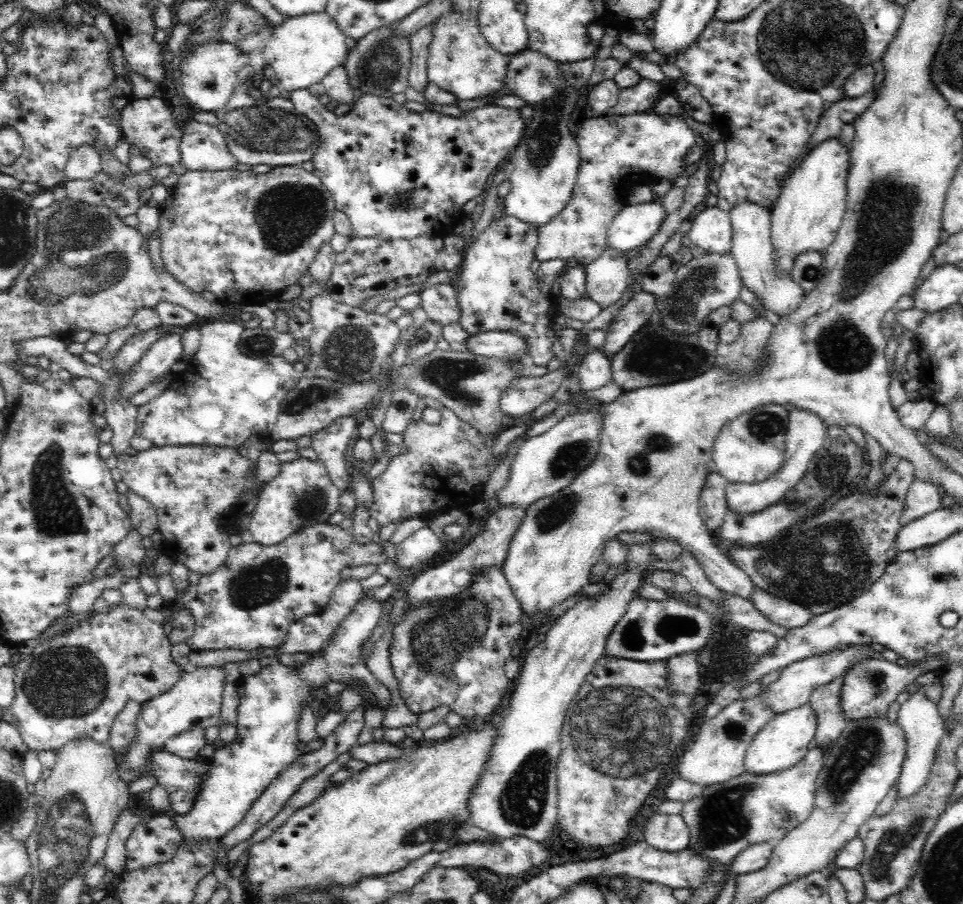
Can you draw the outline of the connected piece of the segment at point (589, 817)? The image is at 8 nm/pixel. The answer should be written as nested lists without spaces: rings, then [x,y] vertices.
[[[602,654],[596,660],[590,674],[586,676],[586,680],[582,683],[580,689],[575,694],[566,714],[562,721],[560,754],[556,760],[556,796],[557,796],[557,823],[562,827],[574,840],[578,840],[582,844],[588,846],[610,846],[622,843],[622,840],[628,835],[628,826],[632,821],[633,815],[643,805],[648,793],[654,788],[658,777],[662,774],[670,756],[674,754],[674,750],[682,744],[686,732],[688,732],[689,720],[684,715],[684,711],[678,710],[671,702],[671,684],[669,684],[669,666],[667,660],[626,660],[626,658],[616,658],[614,656]]]

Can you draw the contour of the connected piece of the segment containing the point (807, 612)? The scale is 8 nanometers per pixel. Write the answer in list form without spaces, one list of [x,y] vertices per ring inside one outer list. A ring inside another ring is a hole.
[[[755,587],[748,600],[770,622],[787,629],[804,626],[810,620],[810,616],[814,614],[812,609],[806,609],[794,602],[777,598],[758,587]]]

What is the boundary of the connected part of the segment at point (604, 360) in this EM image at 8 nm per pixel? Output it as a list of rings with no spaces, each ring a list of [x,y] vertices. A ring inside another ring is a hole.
[[[589,345],[576,371],[582,391],[596,390],[613,378],[610,358],[604,355],[604,348],[592,348]]]

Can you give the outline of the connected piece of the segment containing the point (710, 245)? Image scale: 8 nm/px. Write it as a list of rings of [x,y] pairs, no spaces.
[[[716,205],[694,212],[694,221],[688,237],[693,246],[703,248],[706,253],[730,253],[733,237],[731,214]]]

